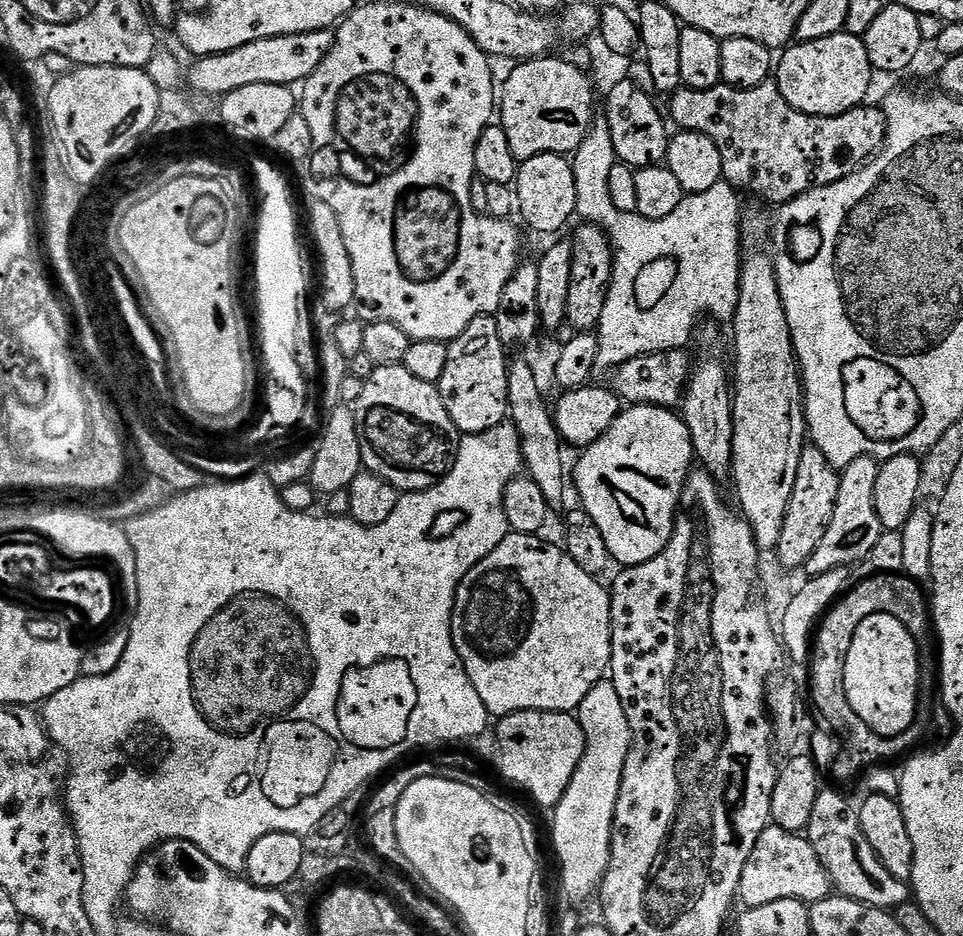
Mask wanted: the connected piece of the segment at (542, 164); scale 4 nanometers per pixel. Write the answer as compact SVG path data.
M538 154L523 161L516 173L514 200L518 205L518 216L536 232L560 232L568 219L576 216L576 191L574 170L567 155Z

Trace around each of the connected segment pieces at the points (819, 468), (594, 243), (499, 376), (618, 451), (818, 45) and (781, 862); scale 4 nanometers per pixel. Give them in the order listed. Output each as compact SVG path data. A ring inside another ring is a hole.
M805 446L802 458L798 458L798 474L794 474L794 494L786 506L786 522L782 522L782 534L774 545L775 559L785 570L803 569L804 563L814 554L830 518L834 518L834 502L838 502L840 474L832 463L815 446Z
M587 222L579 225L573 236L572 265L570 266L570 294L566 294L566 324L573 333L599 329L602 306L606 306L608 287L612 281L612 242L603 228Z
M495 316L474 318L474 322L470 322L470 326L462 330L458 339L448 344L446 374L442 374L438 387L442 402L446 406L446 414L450 414L457 433L485 432L509 419L507 378L510 364L508 360L504 361L504 355L506 355L506 349L498 338Z
M649 404L625 407L616 421L605 431L604 436L598 438L588 448L583 449L579 456L580 461L576 464L576 492L580 495L581 502L584 503L581 504L583 511L588 512L590 518L594 518L594 526L598 526L598 530L602 530L602 538L606 538L606 546L610 550L613 561L617 565L620 563L620 566L631 566L642 562L650 562L650 558L662 554L662 550L672 537L672 526L676 523L676 510L680 507L680 491L683 490L684 480L688 477L689 471L694 464L690 430L686 430L684 421L680 419L679 415L667 408L655 408Z
M842 31L814 42L793 43L783 49L782 55L775 65L774 79L782 98L794 110L811 116L841 116L865 103L874 69L861 37Z
M769 826L762 830L758 842L754 842L754 850L750 850L750 858L746 858L738 900L744 908L757 908L779 900L825 900L832 891L832 880L807 835Z

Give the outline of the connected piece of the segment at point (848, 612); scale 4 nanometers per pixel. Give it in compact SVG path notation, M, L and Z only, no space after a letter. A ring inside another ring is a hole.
M881 574L870 576L869 580L864 580L853 588L851 585L824 613L810 645L810 678L836 678L834 674L844 674L844 655L854 638L854 630L858 630L860 623L875 612L894 613L898 622L902 622L902 626L910 630L918 654L922 658L928 656L926 642L928 636L930 640L930 604L926 599L925 589L905 574L893 575L891 578Z

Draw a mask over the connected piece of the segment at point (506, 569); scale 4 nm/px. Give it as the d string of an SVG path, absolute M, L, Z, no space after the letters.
M509 531L508 537L482 562L478 562L462 579L456 591L456 601L452 607L452 641L454 650L462 662L464 672L474 682L474 690L478 690L478 698L486 706L489 717L503 718L513 712L571 712L575 713L580 707L582 698L594 690L600 680L609 675L612 666L612 598L607 587L600 585L601 581L595 576L586 574L574 558L570 558L563 547L552 546L539 539L536 534L522 534Z

